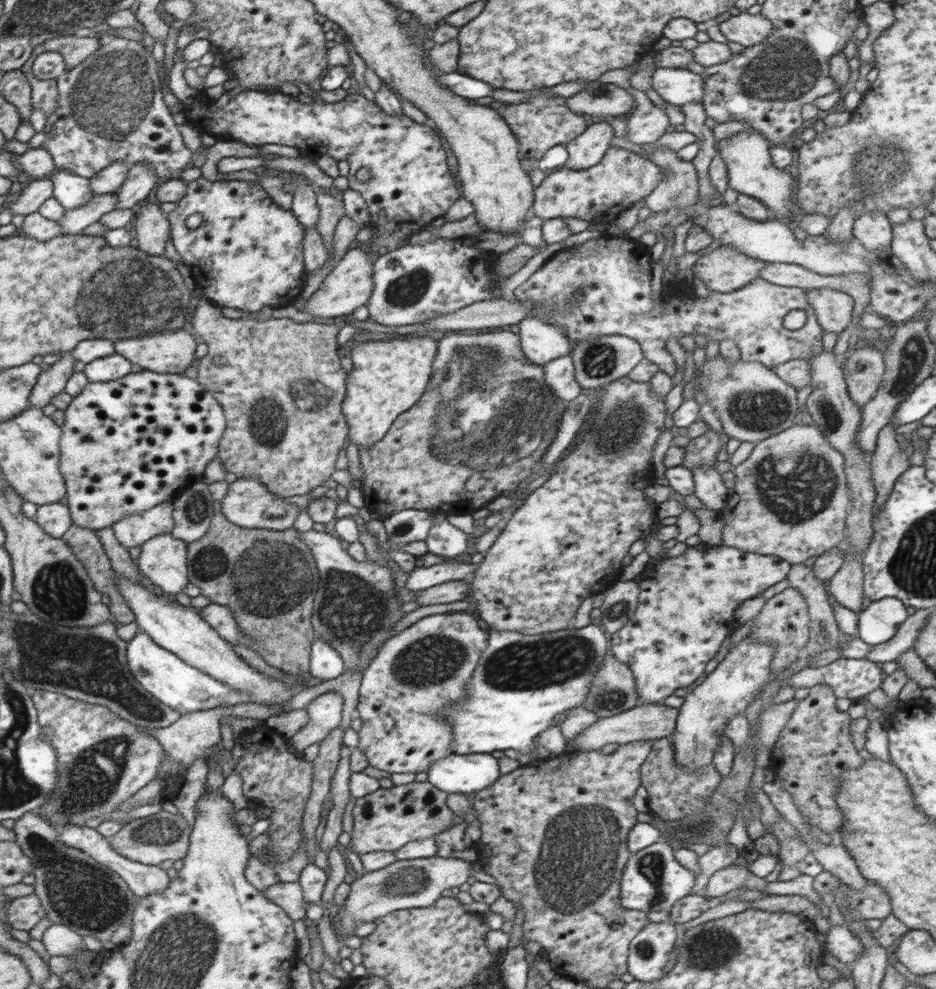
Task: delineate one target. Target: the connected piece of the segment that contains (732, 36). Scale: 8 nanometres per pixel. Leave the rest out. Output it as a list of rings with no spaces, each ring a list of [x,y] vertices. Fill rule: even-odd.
[[[744,11],[718,24],[730,42],[748,47],[761,44],[773,32],[773,24],[763,14],[752,15]]]

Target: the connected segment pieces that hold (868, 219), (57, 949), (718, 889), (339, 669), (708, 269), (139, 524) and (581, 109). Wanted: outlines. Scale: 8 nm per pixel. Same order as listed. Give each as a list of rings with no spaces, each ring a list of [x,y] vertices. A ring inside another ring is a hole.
[[[882,211],[863,212],[853,224],[853,237],[870,252],[887,250],[891,247],[893,233],[887,213]]]
[[[60,924],[48,927],[41,941],[51,957],[74,955],[78,949],[84,949],[86,946],[80,934]]]
[[[728,866],[720,869],[708,879],[706,888],[701,892],[709,900],[718,896],[725,896],[735,888],[742,888],[745,886],[746,880],[754,876],[748,868],[744,866]]]
[[[317,639],[311,647],[311,660],[308,676],[315,682],[332,680],[344,672],[344,662],[333,647],[324,640]]]
[[[719,246],[700,257],[695,263],[694,271],[709,290],[728,293],[752,282],[762,272],[764,265],[764,260]]]
[[[163,502],[144,513],[130,513],[130,516],[112,524],[118,542],[126,548],[142,546],[152,537],[173,532],[173,502]]]
[[[605,84],[602,86],[588,88],[587,90],[582,90],[575,96],[567,98],[566,102],[569,110],[572,110],[575,113],[581,115],[586,114],[593,117],[602,117],[603,115],[608,115],[609,118],[613,118],[628,114],[634,110],[634,98],[631,95],[632,93],[626,89],[620,88],[618,85]]]

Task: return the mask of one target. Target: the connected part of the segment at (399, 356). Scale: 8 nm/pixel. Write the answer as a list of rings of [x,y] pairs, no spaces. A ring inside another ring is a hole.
[[[428,334],[356,344],[351,351],[353,367],[347,374],[346,396],[341,404],[348,426],[347,444],[374,445],[390,430],[400,414],[413,408],[430,383],[437,350],[437,341]]]

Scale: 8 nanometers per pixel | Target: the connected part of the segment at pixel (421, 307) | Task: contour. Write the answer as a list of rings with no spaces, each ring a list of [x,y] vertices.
[[[475,238],[438,239],[411,246],[410,244],[374,258],[373,291],[368,299],[369,318],[382,326],[408,326],[418,324],[440,314],[450,314],[472,303],[494,298],[502,298],[503,279],[498,274],[498,255],[479,250]]]

